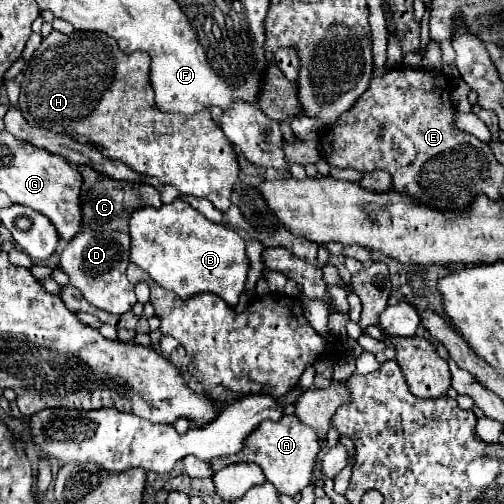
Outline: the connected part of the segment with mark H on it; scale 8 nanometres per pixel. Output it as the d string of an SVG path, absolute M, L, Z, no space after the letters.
M54 30L42 40L24 70L18 106L28 124L68 134L70 138L84 138L86 144L100 148L106 158L120 160L140 174L156 176L164 184L174 184L182 194L208 198L218 210L224 212L230 206L230 194L240 174L232 144L226 140L208 110L202 110L198 116L174 116L160 112L154 104L148 74L150 56L146 52L122 54L118 44L114 44L108 34L78 30L72 34L62 34Z

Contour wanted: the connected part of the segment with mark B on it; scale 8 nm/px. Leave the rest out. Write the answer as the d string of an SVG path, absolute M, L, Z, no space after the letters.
M176 198L174 202L164 204L158 210L156 208L136 210L130 218L130 236L132 236L130 262L146 270L150 278L154 278L154 282L158 282L162 288L176 292L180 298L190 298L200 292L212 292L222 300L226 300L226 304L232 308L238 304L238 298L244 292L250 260L246 256L246 242L232 228L210 222L188 202Z

